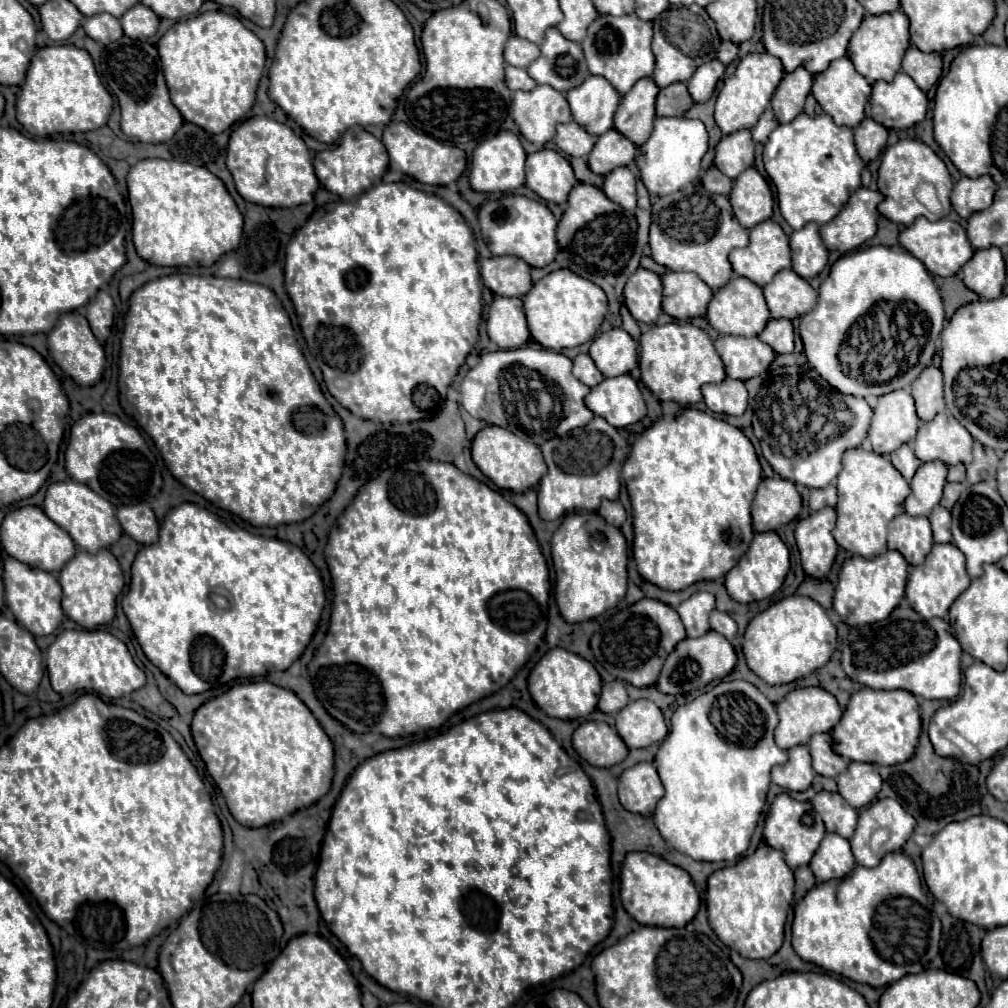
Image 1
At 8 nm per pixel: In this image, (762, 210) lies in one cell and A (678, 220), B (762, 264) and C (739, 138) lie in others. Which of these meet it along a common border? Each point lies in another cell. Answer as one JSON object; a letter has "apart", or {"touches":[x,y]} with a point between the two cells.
{"A":{"touches":[734,215]},"B":{"touches":[759,223]},"C":{"touches":[743,171]}}

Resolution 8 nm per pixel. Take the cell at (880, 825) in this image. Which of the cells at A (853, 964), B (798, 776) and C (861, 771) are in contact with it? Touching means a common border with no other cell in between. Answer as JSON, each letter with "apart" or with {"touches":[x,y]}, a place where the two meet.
{"A":{"touches":[880,860]},"B":"apart","C":{"touches":[868,804]}}

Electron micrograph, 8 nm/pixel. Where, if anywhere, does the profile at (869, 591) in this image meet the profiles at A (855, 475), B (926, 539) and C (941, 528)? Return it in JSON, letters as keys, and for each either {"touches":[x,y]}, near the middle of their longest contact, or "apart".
{"A":{"touches":[867,557]},"B":{"touches":[901,554]},"C":"apart"}

